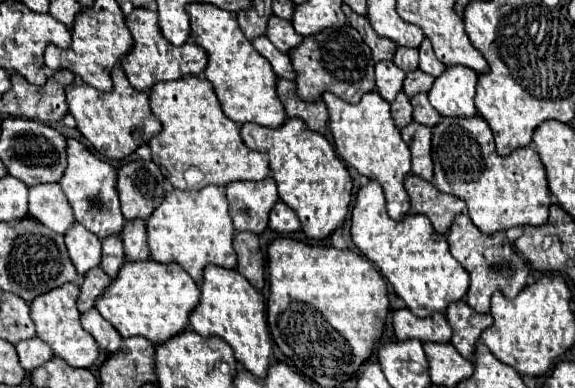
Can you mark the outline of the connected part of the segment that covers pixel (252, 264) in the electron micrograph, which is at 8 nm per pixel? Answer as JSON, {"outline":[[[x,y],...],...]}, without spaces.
{"outline":[[[236,232],[234,234],[234,250],[238,254],[236,270],[254,286],[264,286],[264,254],[258,244],[258,236],[254,232]]]}

